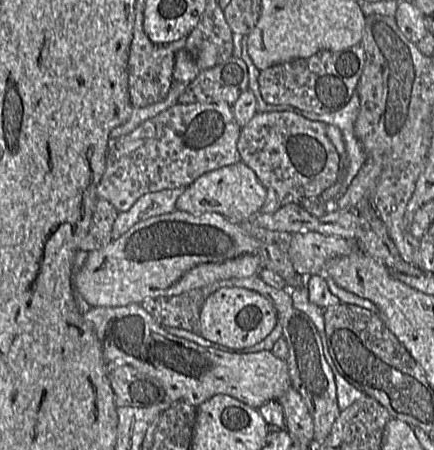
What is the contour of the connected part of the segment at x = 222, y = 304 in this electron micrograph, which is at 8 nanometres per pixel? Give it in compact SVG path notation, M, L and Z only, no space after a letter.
M229 287L218 289L203 303L198 334L213 343L232 349L242 349L263 340L276 325L276 311L265 297L249 289Z

